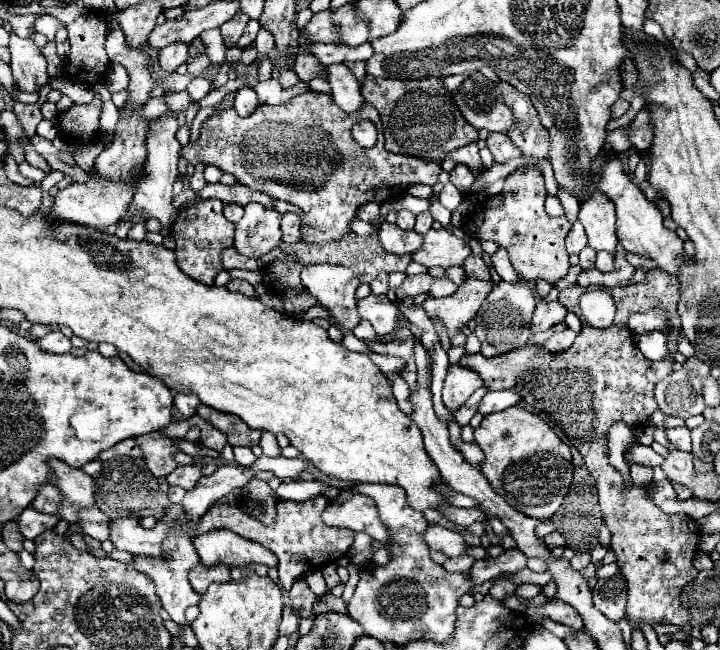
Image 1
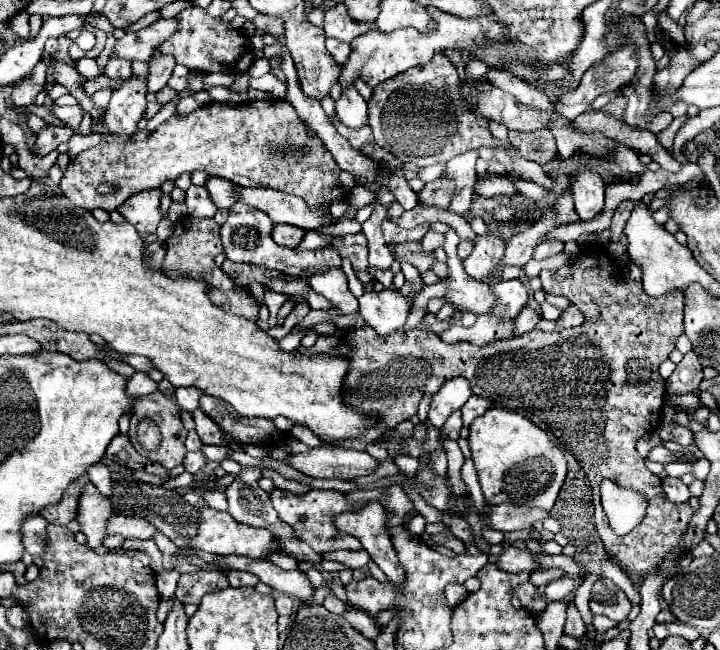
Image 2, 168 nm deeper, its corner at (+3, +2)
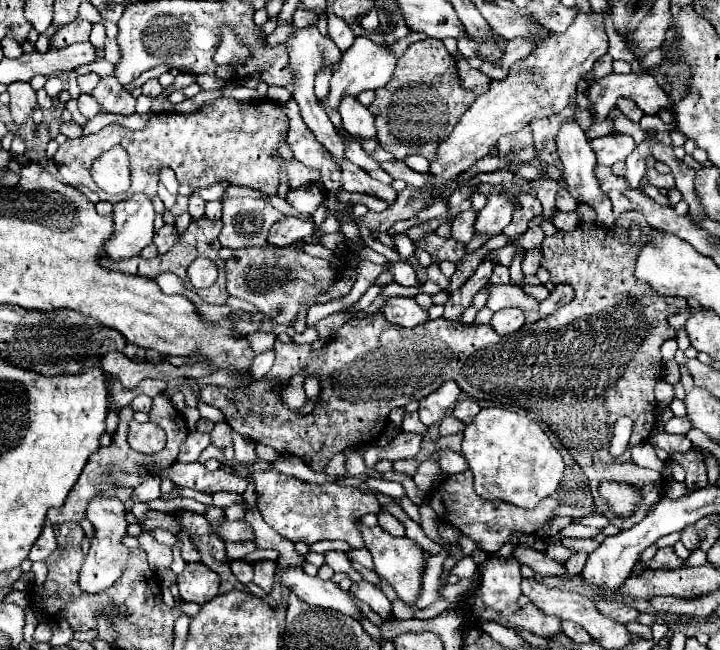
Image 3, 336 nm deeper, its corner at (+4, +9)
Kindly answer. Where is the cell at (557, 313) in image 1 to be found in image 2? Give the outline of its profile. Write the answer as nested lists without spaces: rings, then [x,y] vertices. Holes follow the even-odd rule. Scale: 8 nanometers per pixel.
[[[524,308],[524,310],[518,314],[516,322],[514,322],[514,334],[520,336],[520,334],[526,334],[526,332],[534,330],[534,326],[536,326],[540,320],[542,320],[542,316],[540,316],[536,310]]]

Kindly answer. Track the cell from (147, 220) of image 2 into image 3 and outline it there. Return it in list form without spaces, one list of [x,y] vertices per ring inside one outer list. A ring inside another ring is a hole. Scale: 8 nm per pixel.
[[[133,195],[129,201],[121,201],[113,207],[113,235],[105,243],[105,255],[113,261],[125,261],[131,257],[137,257],[145,245],[151,243],[153,239],[153,221],[155,221],[155,211],[147,195]]]

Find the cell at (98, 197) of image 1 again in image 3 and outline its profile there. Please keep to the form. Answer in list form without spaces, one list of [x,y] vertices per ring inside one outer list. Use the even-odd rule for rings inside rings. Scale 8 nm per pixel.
[[[223,97],[201,107],[201,111],[193,115],[179,115],[173,111],[159,113],[151,117],[147,127],[141,131],[109,125],[91,137],[67,139],[63,145],[59,145],[53,161],[65,183],[89,185],[91,163],[105,153],[105,149],[121,145],[131,157],[131,193],[145,193],[149,199],[153,199],[153,189],[159,183],[161,165],[171,167],[179,183],[189,183],[195,189],[225,181],[229,185],[277,195],[281,169],[287,169],[291,189],[319,179],[317,171],[309,171],[309,167],[301,167],[297,161],[289,163],[285,159],[273,159],[273,151],[279,147],[279,141],[285,139],[287,129],[289,123],[277,103],[247,101],[245,107],[241,107],[237,99]]]

